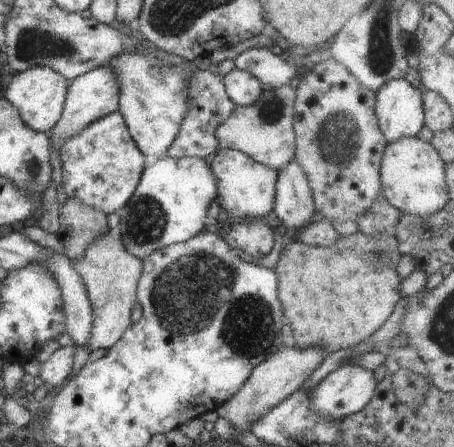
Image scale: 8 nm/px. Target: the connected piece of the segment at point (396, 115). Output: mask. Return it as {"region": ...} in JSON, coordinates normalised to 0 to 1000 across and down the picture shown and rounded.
{"region":[[[894,174],[857,179],[839,199],[826,206],[826,257],[855,320],[885,306],[916,306],[936,280],[932,219],[925,197],[901,186]]]}

